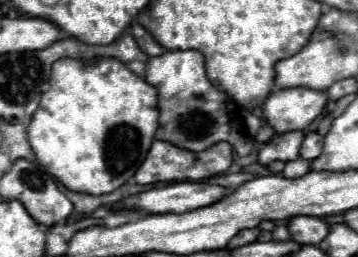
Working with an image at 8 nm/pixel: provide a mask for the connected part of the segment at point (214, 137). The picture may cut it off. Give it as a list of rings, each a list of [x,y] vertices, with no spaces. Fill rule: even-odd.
[[[167,50],[161,56],[149,58],[145,80],[159,92],[159,130],[157,140],[165,140],[181,150],[203,152],[217,142],[229,142],[237,156],[247,156],[253,142],[245,130],[235,124],[235,106],[229,96],[217,90],[205,76],[205,58],[197,50]]]

